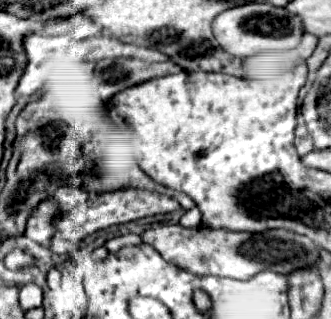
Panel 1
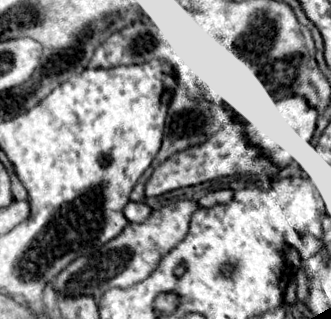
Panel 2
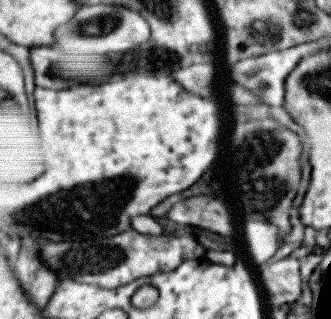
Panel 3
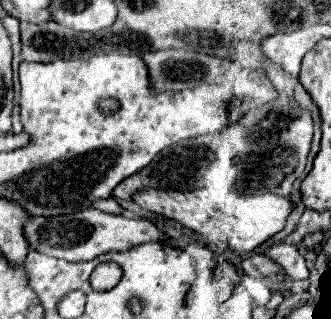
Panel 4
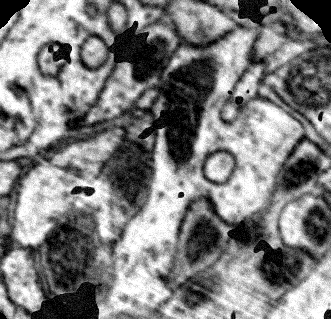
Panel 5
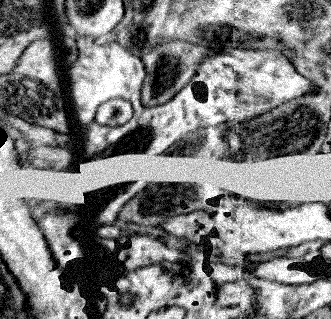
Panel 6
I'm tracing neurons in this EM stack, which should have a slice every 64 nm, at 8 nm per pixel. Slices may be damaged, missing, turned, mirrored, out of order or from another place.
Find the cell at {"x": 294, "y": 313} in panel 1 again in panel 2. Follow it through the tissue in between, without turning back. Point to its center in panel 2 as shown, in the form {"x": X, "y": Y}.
{"x": 81, "y": 314}

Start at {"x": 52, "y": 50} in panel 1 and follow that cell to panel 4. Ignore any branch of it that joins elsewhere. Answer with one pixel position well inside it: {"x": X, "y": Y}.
{"x": 288, "y": 48}

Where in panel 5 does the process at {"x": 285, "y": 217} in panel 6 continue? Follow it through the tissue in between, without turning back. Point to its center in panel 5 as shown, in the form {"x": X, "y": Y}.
{"x": 46, "y": 192}

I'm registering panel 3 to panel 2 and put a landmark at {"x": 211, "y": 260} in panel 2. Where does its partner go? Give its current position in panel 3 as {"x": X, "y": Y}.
{"x": 171, "y": 308}

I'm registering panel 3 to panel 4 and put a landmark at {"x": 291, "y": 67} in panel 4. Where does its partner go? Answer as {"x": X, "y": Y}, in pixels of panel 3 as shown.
{"x": 277, "y": 90}

